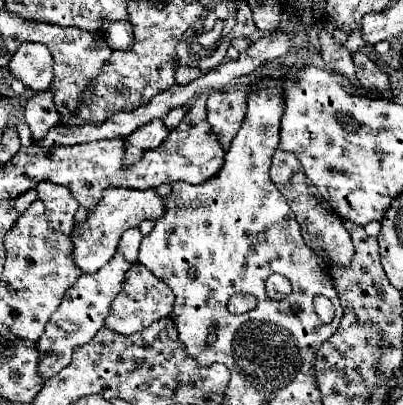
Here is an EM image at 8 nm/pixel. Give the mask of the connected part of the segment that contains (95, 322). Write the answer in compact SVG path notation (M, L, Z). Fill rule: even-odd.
M115 251L113 259L103 269L99 269L99 273L81 275L77 279L77 283L63 295L61 305L51 315L51 319L45 327L45 333L37 341L37 347L41 353L39 373L43 377L43 381L57 375L71 361L73 349L89 343L95 337L95 333L105 327L105 319L111 311L111 303L117 297L117 293L121 291L123 281L125 281L125 273L129 269L131 269L131 263L119 251Z

